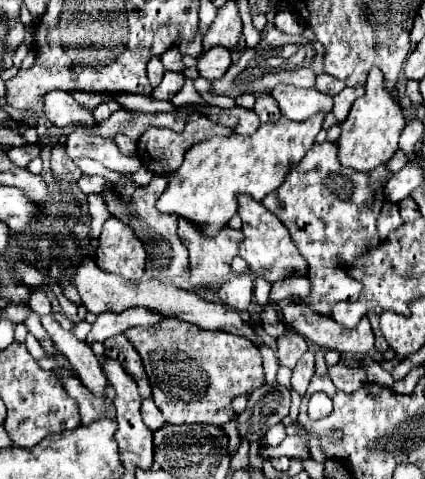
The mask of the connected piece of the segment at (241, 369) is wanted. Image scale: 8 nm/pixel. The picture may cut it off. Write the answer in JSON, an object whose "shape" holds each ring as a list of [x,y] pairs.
{"shape":[[[168,318],[156,328],[132,328],[132,330],[126,330],[124,334],[142,356],[142,362],[144,362],[144,368],[152,386],[152,398],[156,406],[160,408],[166,424],[222,426],[230,418],[234,418],[232,398],[242,396],[242,394],[250,396],[256,388],[260,388],[266,382],[260,350],[246,338],[224,334],[218,330],[200,330],[198,326],[192,326],[190,322],[180,322],[178,318]]]}

